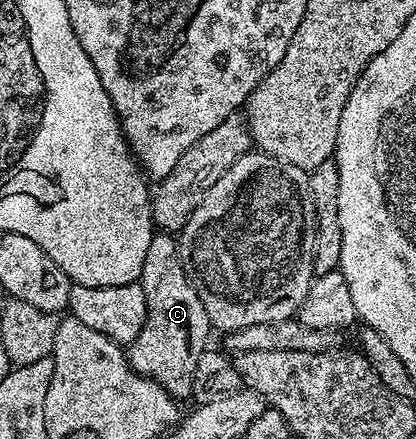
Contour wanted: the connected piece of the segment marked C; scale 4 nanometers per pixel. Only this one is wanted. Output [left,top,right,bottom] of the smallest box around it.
[127,233,210,399]

